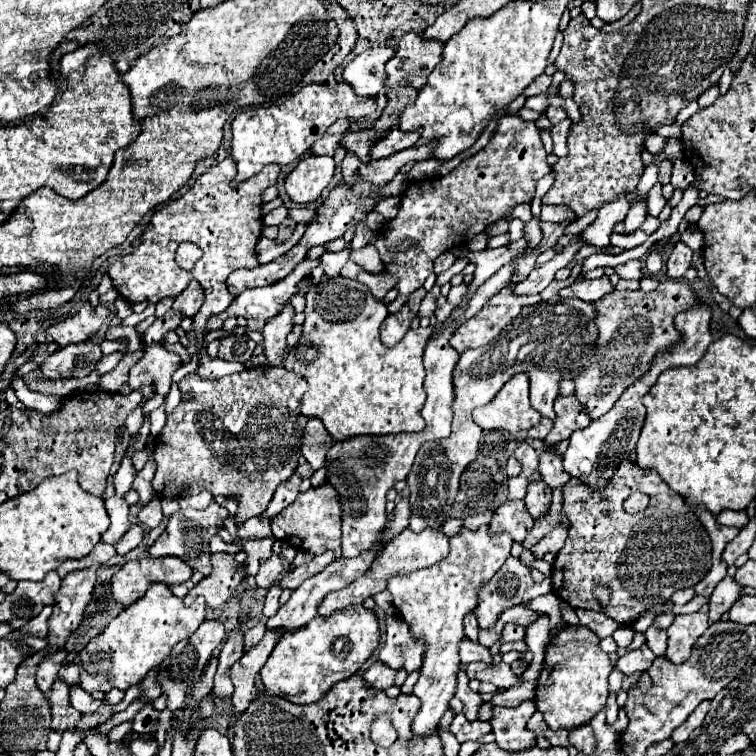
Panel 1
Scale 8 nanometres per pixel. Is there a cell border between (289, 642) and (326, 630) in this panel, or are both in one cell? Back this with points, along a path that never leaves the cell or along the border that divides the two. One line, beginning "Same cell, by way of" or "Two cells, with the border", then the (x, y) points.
Same cell, by way of (308, 635)

